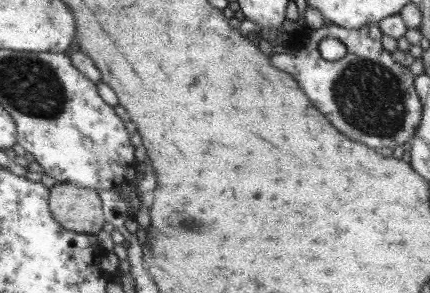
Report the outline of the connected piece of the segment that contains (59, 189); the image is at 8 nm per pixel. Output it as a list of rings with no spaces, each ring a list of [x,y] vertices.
[[[68,183],[52,187],[50,206],[59,225],[75,233],[97,233],[103,227],[102,199],[96,189]]]

